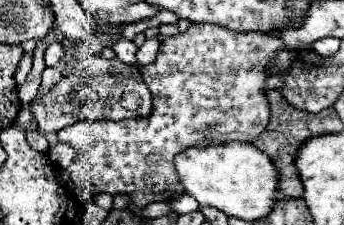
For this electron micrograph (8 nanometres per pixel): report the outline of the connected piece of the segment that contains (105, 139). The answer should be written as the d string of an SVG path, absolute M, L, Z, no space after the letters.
M192 24L184 34L176 34L176 36L168 36L164 42L162 42L162 48L156 56L156 60L146 66L146 68L140 68L142 76L144 76L144 82L146 86L150 88L152 92L152 112L150 116L146 118L130 118L130 120L120 120L120 122L76 122L74 126L68 126L64 130L58 132L58 138L60 142L72 146L80 156L86 156L86 160L90 162L90 176L88 176L88 182L96 186L98 192L108 192L108 194L130 194L132 196L132 204L136 204L138 208L150 204L150 202L170 202L172 198L180 196L184 192L180 180L178 180L178 174L174 170L174 156L180 154L184 148L188 146L208 146L208 144L222 144L222 142L232 142L232 140L240 140L240 142L254 142L256 136L260 132L264 132L266 124L268 124L268 116L270 116L270 108L268 108L268 100L264 96L264 80L266 80L266 64L270 62L270 58L276 54L276 50L284 50L284 44L280 44L278 38L274 36L266 36L266 34L256 34L256 32L234 32L230 28L224 28L224 26L218 26L218 24Z

